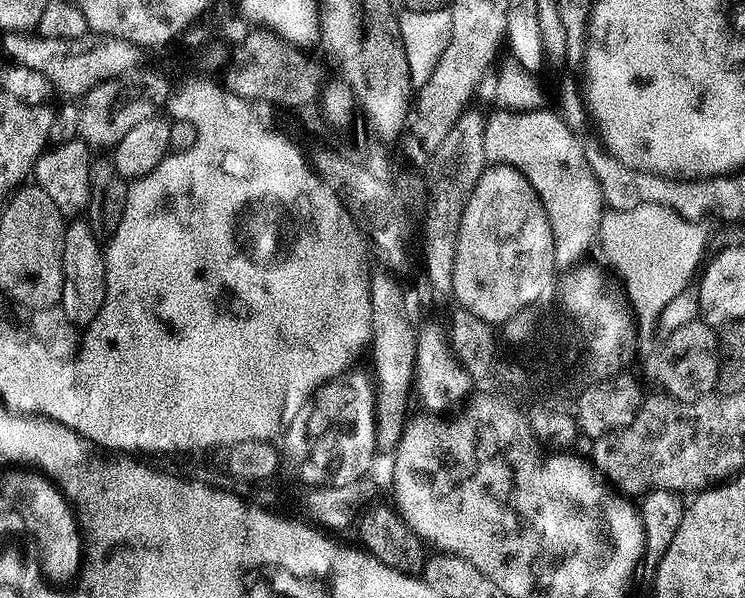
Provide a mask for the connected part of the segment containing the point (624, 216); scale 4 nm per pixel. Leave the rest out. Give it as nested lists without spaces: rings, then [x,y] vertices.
[[[661,204],[608,210],[600,219],[598,246],[600,244],[605,258],[621,276],[622,288],[632,288],[632,300],[636,300],[636,312],[640,312],[644,328],[656,324],[667,303],[689,287],[691,278],[693,281],[702,262],[704,243],[708,240],[704,226],[682,218],[674,209]]]

